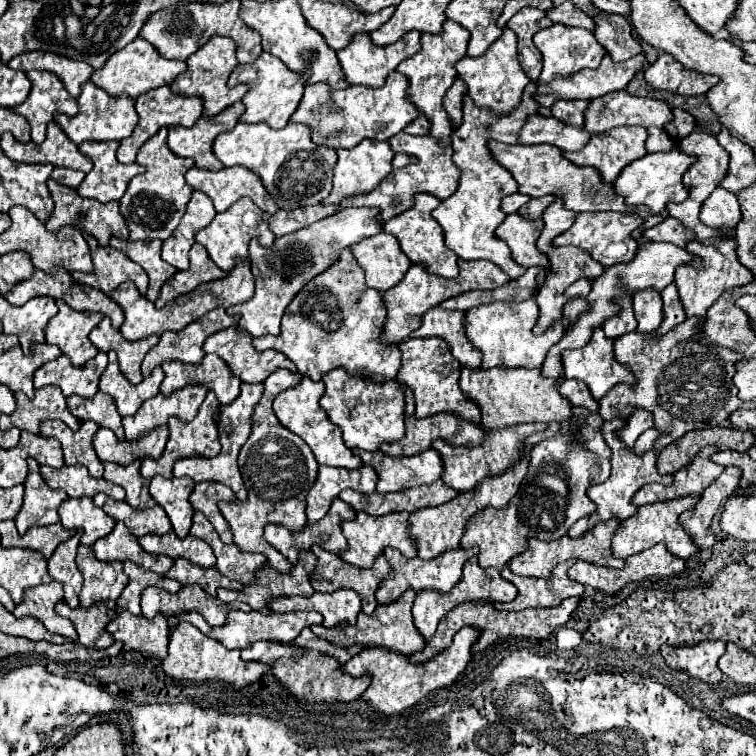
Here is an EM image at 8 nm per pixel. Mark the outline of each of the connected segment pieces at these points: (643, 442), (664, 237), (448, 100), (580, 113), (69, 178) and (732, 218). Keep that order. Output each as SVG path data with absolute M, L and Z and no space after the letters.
M648 429L644 435L640 435L640 439L638 439L638 457L642 457L646 451L654 451L656 455L658 455L658 451L654 449L654 443L658 441L662 437L662 431L658 431L658 429Z
M668 217L662 223L646 229L644 235L648 241L672 241L678 245L684 245L690 239L694 239L694 231L682 227L682 223L678 223L678 219L674 217Z
M458 77L444 95L444 109L450 115L450 121L458 127L462 123L462 99L468 93L466 83Z
M556 101L550 109L552 115L564 123L582 127L584 125L584 111L588 109L590 101Z
M56 167L56 169L52 171L52 177L54 177L54 179L56 179L60 185L66 185L66 187L72 187L72 189L76 189L76 187L82 183L82 179L84 179L84 173Z
M716 187L702 203L700 221L708 227L736 227L740 221L740 203L734 193Z

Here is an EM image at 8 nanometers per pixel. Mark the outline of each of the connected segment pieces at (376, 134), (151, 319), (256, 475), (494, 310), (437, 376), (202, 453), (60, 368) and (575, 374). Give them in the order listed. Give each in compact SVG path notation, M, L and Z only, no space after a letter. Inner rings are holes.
M392 71L380 89L350 85L346 89L332 89L326 83L306 85L298 109L292 113L288 123L304 123L310 127L310 137L314 145L324 145L334 151L352 149L362 139L388 141L400 133L408 123L418 117L418 111L406 103L406 77Z
M238 263L234 273L228 273L228 277L224 279L216 279L210 283L202 283L192 295L188 295L188 299L184 299L184 303L180 303L180 299L170 301L164 309L156 309L152 301L148 301L144 295L138 293L138 289L134 287L134 283L127 281L122 283L122 287L118 287L118 291L114 291L114 301L124 309L124 325L120 327L120 333L124 335L124 339L128 341L140 341L144 337L150 335L164 335L166 331L182 331L186 325L198 321L200 317L204 317L206 313L210 313L216 307L234 307L240 303L246 303L254 297L254 279L250 273L250 265L246 263Z
M280 369L274 371L266 381L264 381L264 395L260 399L260 403L254 409L252 415L252 435L250 439L244 443L240 455L238 455L238 465L242 471L242 479L246 483L248 489L248 501L238 501L238 503L220 503L220 511L224 515L224 519L230 523L232 535L234 535L234 543L242 549L242 551L254 551L254 553L264 553L266 561L270 567L274 567L276 571L290 571L292 565L288 563L288 559L274 551L274 547L270 547L270 543L264 541L262 531L268 523L276 523L276 525L284 525L290 531L300 531L306 527L306 495L310 491L310 487L314 485L314 479L318 475L318 461L314 457L314 453L310 451L310 447L292 431L288 431L276 417L272 403L274 399L292 387L300 385L300 373L292 373L288 369Z
M522 301L522 303L490 303L480 305L466 311L466 325L468 325L468 339L482 349L482 369L494 369L494 367L524 367L534 369L542 367L548 351L562 339L564 335L564 323L554 321L542 335L536 335L532 329L538 319L538 305L536 301Z
M440 337L426 339L408 339L398 345L402 351L402 367L396 375L396 381L408 385L414 391L416 399L416 417L432 417L436 413L454 413L474 425L480 425L480 411L474 403L470 403L460 387L460 363L452 357L448 345Z
M208 391L202 407L198 409L198 415L194 421L190 423L178 423L178 419L170 419L168 423L168 429L170 429L170 437L168 437L168 443L166 443L166 449L162 453L162 459L154 461L154 459L144 459L142 461L142 467L140 467L140 473L144 479L152 479L156 475L162 475L166 479L172 477L172 467L178 459L184 459L184 457L214 457L220 453L220 441L218 441L218 399L214 395L214 391Z
M100 353L86 367L72 367L70 359L66 355L60 355L60 359L54 359L46 363L42 369L34 373L34 387L46 387L46 385L58 385L64 393L64 397L80 395L84 399L92 399L98 393L98 383L102 377L102 371L106 369L108 355Z
M596 327L592 331L592 339L584 347L580 347L580 349L566 349L566 353L562 353L562 367L564 367L564 377L566 379L584 381L596 401L600 401L614 385L618 385L618 383L634 385L634 381L636 381L634 375L630 373L630 369L620 365L614 359L614 339L608 339L604 335L602 327Z

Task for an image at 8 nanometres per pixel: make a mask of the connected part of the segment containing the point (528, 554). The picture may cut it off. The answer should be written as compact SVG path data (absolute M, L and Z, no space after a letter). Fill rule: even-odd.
M610 519L610 523L600 523L594 531L588 531L586 535L578 537L578 539L570 539L568 535L564 535L562 539L558 541L540 541L540 539L530 539L530 549L524 551L522 555L516 555L512 561L510 561L510 571L514 575L520 575L520 577L538 577L538 579L550 579L552 577L552 569L558 565L558 563L564 563L568 559L578 559L578 561L588 561L588 563L594 563L594 565L600 565L600 567L612 567L612 569L620 569L624 565L622 559L616 559L612 555L612 537L616 533L618 525Z

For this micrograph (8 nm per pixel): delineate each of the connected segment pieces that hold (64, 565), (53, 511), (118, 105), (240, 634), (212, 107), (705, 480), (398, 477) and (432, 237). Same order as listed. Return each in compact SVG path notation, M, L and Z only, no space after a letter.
M78 535L70 537L66 543L60 543L52 557L48 559L48 571L50 575L64 585L64 601L70 607L80 607L78 593L82 587L82 573L78 571L78 565L74 563L76 559L76 549L80 545Z
M28 459L28 479L24 483L24 505L14 519L18 533L22 535L28 527L58 523L58 507L68 499L64 491L54 491L46 487L46 481L40 475L40 465L34 459Z
M90 81L82 85L82 93L78 97L78 115L74 117L66 117L62 113L54 115L54 123L58 123L66 133L66 137L76 145L84 141L122 141L134 131L136 121L138 115L134 111L132 99L126 99L126 95L118 99L110 99L102 89L94 87L94 83Z
M230 611L230 619L226 625L222 627L212 627L206 623L206 619L202 619L198 613L180 613L178 615L180 619L192 623L194 627L198 627L204 635L212 637L212 639L218 639L226 649L244 649L244 647L250 647L252 643L256 641L276 641L276 643L292 643L300 631L304 627L312 627L312 625L322 625L322 615L316 613L316 611L294 611L294 613L288 613L288 615L282 615L282 613L270 613L270 615L262 615L258 611Z
M216 35L198 53L190 55L186 59L186 65L188 65L188 69L184 73L180 73L168 87L170 87L170 91L174 95L180 95L180 97L200 97L204 101L204 105L202 105L202 117L214 117L214 115L218 115L220 111L224 111L232 103L240 101L242 95L248 89L244 85L236 85L236 89L230 89L226 85L228 75L238 65L238 61L236 61L236 45L228 37L218 37Z
M706 447L704 451L700 451L698 457L694 457L694 461L684 467L682 471L674 473L674 483L672 485L660 485L660 483L650 483L648 487L642 487L642 491L638 491L638 495L634 495L634 505L642 507L646 505L646 501L668 501L668 499L680 499L680 497L688 497L688 495L702 495L702 491L706 489L706 485L710 485L720 471L724 469L722 465L716 465L710 457L716 453L716 447Z
M428 449L414 457L394 459L380 451L356 451L364 465L378 473L378 493L394 493L404 489L414 489L420 485L430 485L440 479L442 461L434 449Z
M418 193L414 197L414 205L410 209L406 209L404 213L388 219L382 229L390 235L394 235L402 247L402 251L408 255L408 259L412 263L418 263L422 267L426 267L426 271L430 275L440 275L440 277L456 277L458 275L458 255L454 251L450 251L444 245L444 235L442 235L442 227L438 225L438 221L430 215L432 209L436 209L440 203L438 197L430 195L430 193Z

